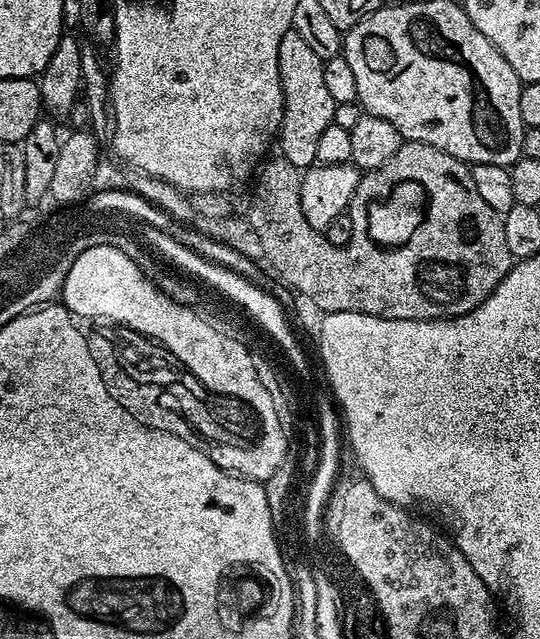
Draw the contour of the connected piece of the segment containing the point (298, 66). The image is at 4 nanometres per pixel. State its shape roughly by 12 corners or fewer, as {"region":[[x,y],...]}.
{"region":[[297,32],[278,42],[278,152],[316,164],[337,119],[324,62]]}

